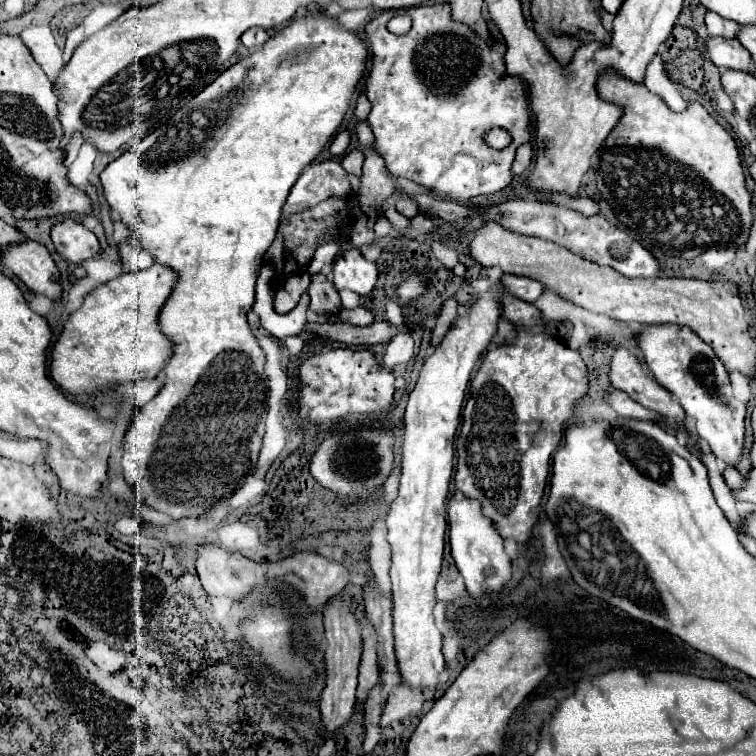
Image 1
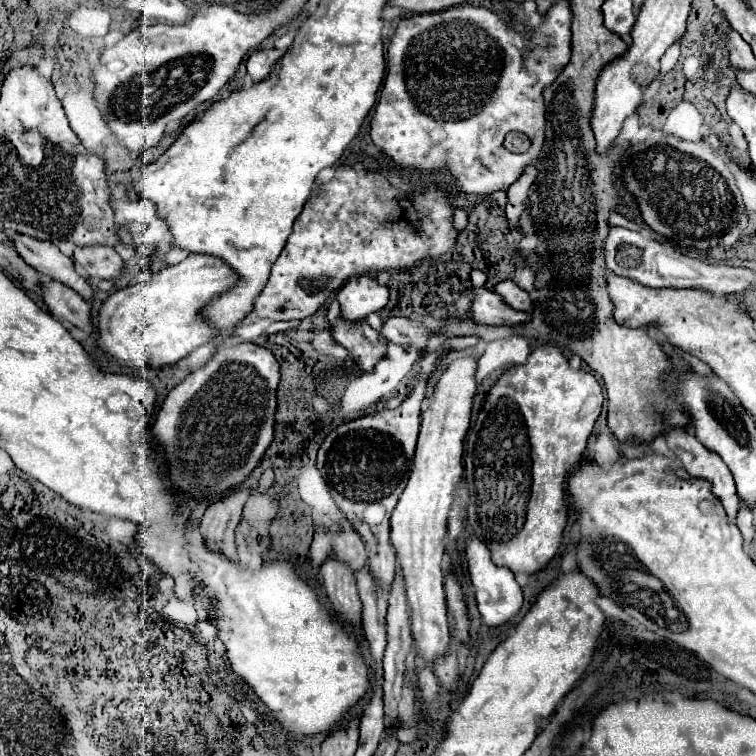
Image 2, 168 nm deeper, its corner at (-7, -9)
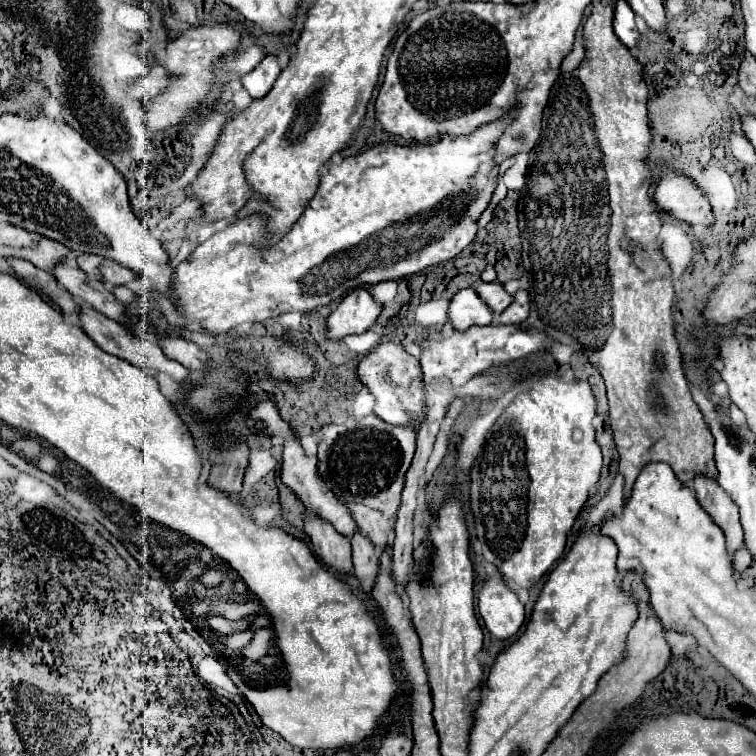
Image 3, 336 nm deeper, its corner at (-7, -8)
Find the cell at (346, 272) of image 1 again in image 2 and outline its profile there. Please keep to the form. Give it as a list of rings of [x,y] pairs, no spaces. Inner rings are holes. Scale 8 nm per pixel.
[[[355,276],[337,292],[337,300],[341,306],[341,318],[349,322],[361,322],[371,312],[385,308],[389,300],[389,288],[377,284],[377,280],[371,276]]]

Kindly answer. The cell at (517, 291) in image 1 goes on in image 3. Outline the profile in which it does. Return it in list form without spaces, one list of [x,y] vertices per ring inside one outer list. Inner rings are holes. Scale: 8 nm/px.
[[[481,283],[477,287],[477,293],[495,311],[495,315],[505,311],[513,303],[513,295],[509,295],[501,283]]]

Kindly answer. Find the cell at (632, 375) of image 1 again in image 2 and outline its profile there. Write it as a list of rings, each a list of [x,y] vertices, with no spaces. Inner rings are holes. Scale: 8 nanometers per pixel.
[[[669,428],[665,432],[669,448],[681,458],[683,468],[701,480],[711,484],[713,496],[723,504],[729,518],[735,518],[739,512],[739,496],[735,490],[735,482],[717,454],[711,454],[689,430]]]

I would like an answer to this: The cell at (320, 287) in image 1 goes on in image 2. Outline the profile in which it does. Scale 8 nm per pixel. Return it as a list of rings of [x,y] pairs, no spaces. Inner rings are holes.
[[[337,318],[337,326],[333,328],[333,338],[349,352],[355,364],[363,372],[373,372],[375,364],[385,356],[387,338],[377,330],[375,336],[367,334],[369,328],[365,322],[343,322],[343,318]]]

